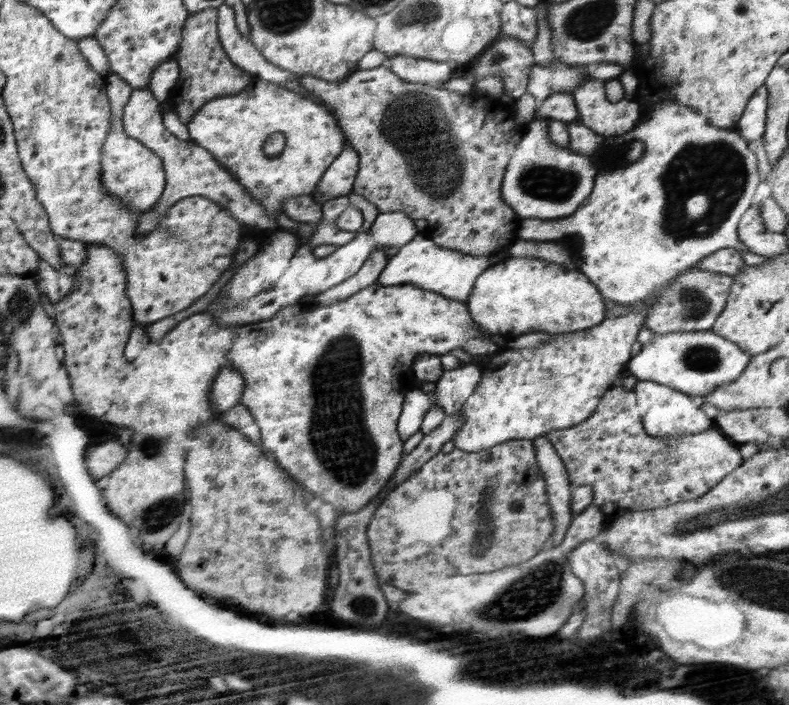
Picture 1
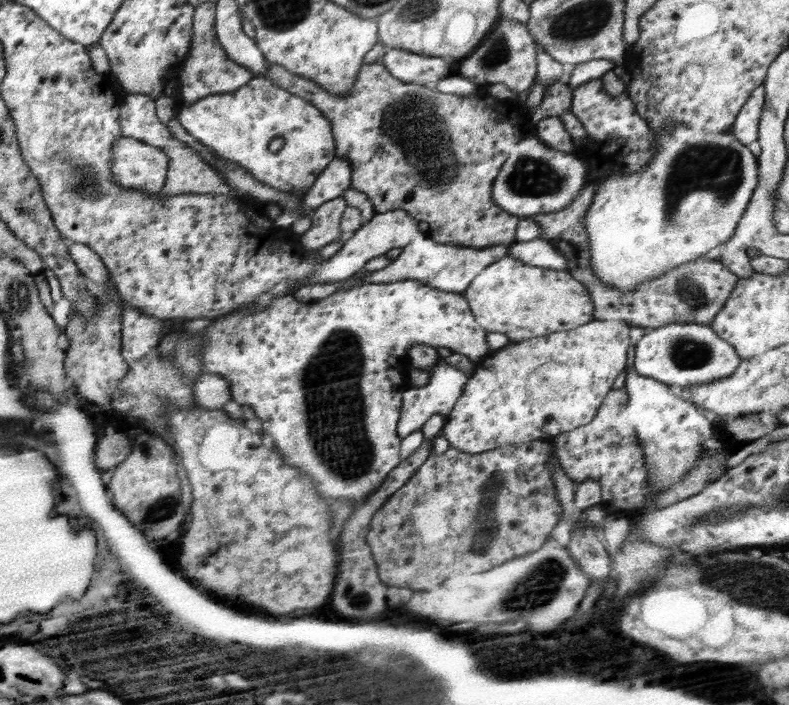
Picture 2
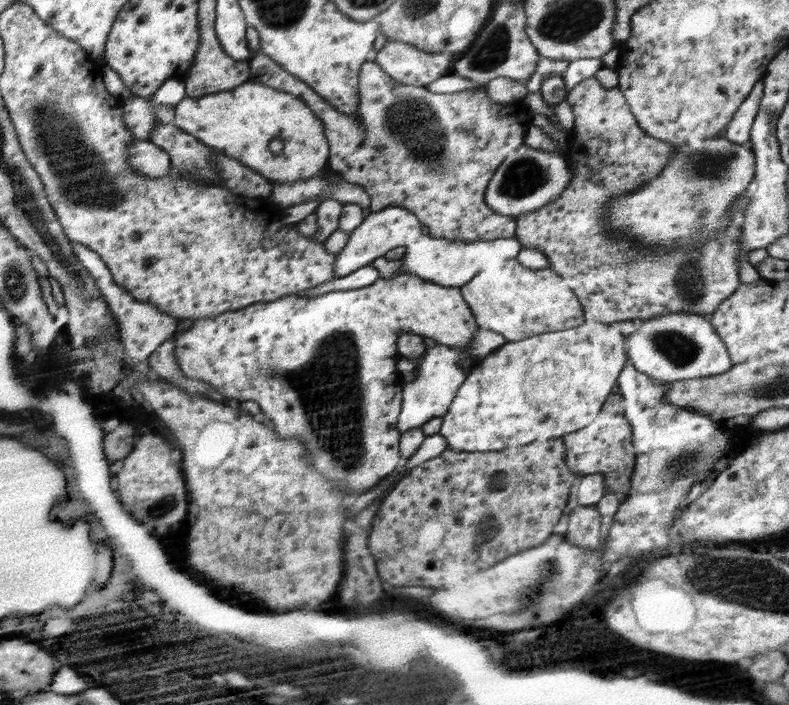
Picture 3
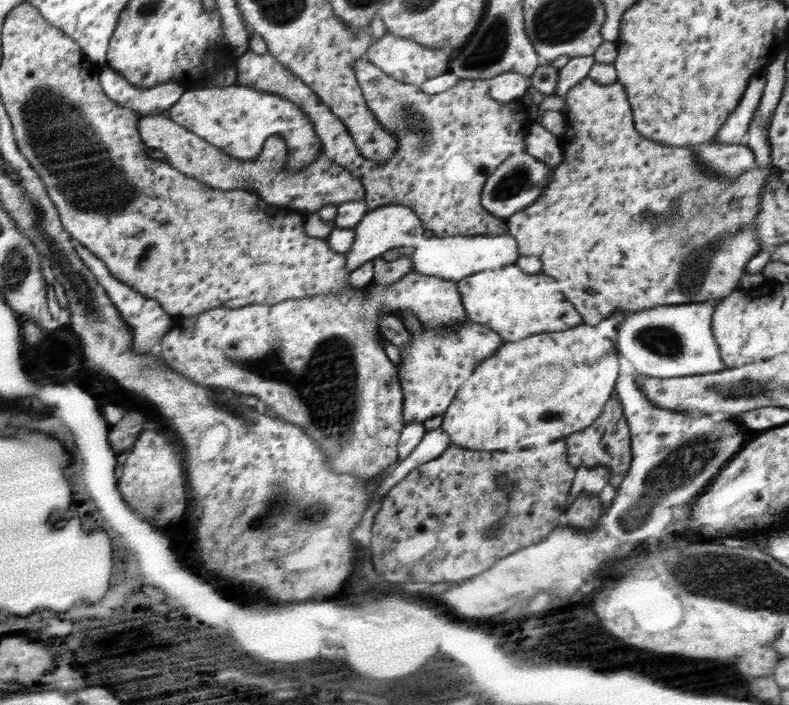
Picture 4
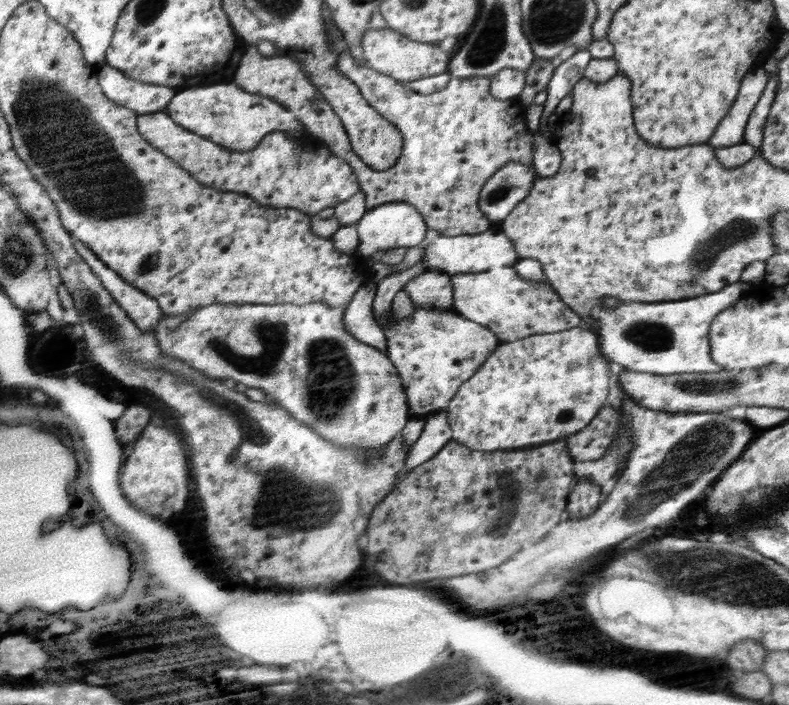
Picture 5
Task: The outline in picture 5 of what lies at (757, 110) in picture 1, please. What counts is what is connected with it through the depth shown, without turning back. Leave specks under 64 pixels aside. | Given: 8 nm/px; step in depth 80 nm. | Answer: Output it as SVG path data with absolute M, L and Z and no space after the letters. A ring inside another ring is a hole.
M763 67L748 73L741 82L738 94L726 113L718 123L714 134L706 144L713 148L726 147L743 142L744 129L750 113L762 96L769 77Z

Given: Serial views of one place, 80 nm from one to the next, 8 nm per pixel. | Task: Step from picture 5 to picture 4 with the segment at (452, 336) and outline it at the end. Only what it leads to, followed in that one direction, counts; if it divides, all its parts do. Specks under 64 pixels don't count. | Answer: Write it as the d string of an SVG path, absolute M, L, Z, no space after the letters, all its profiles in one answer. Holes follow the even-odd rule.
M466 322L456 330L439 331L421 327L411 334L410 342L399 348L399 367L405 392L405 424L428 421L448 410L461 386L472 376L473 370L492 357L504 344L504 339L489 326Z

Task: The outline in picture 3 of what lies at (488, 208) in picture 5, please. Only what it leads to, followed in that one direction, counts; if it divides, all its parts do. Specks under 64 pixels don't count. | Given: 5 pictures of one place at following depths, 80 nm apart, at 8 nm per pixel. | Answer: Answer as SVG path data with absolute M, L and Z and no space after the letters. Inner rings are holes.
M523 143L521 148L518 148L518 154L509 155L510 158L506 157L506 162L502 161L502 166L497 168L498 174L493 174L494 182L489 182L490 190L485 190L486 202L490 202L489 207L498 214L516 217L537 211L561 197L561 192L565 191L573 180L565 153L544 152Z

